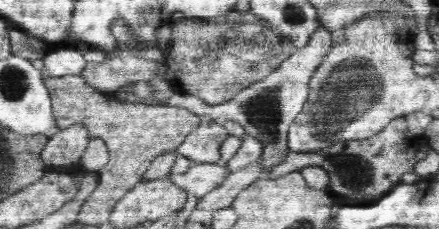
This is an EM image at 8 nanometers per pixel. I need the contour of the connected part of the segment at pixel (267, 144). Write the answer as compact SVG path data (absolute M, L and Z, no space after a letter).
M322 27L310 36L304 47L292 53L266 79L250 85L226 103L208 105L193 95L180 94L179 92L175 92L169 103L192 109L194 113L199 114L204 124L216 123L222 126L224 119L228 119L245 127L246 135L252 136L260 142L261 157L258 166L260 166L262 178L272 179L275 169L286 163L287 155L291 152L288 143L289 129L301 112L304 101L308 100L306 99L308 97L308 83L312 73L331 48L330 32Z

